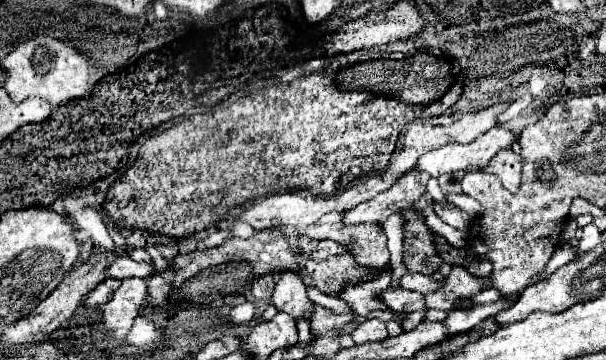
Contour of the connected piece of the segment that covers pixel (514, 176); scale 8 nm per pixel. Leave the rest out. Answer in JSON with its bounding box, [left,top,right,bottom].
[484,149,522,191]

